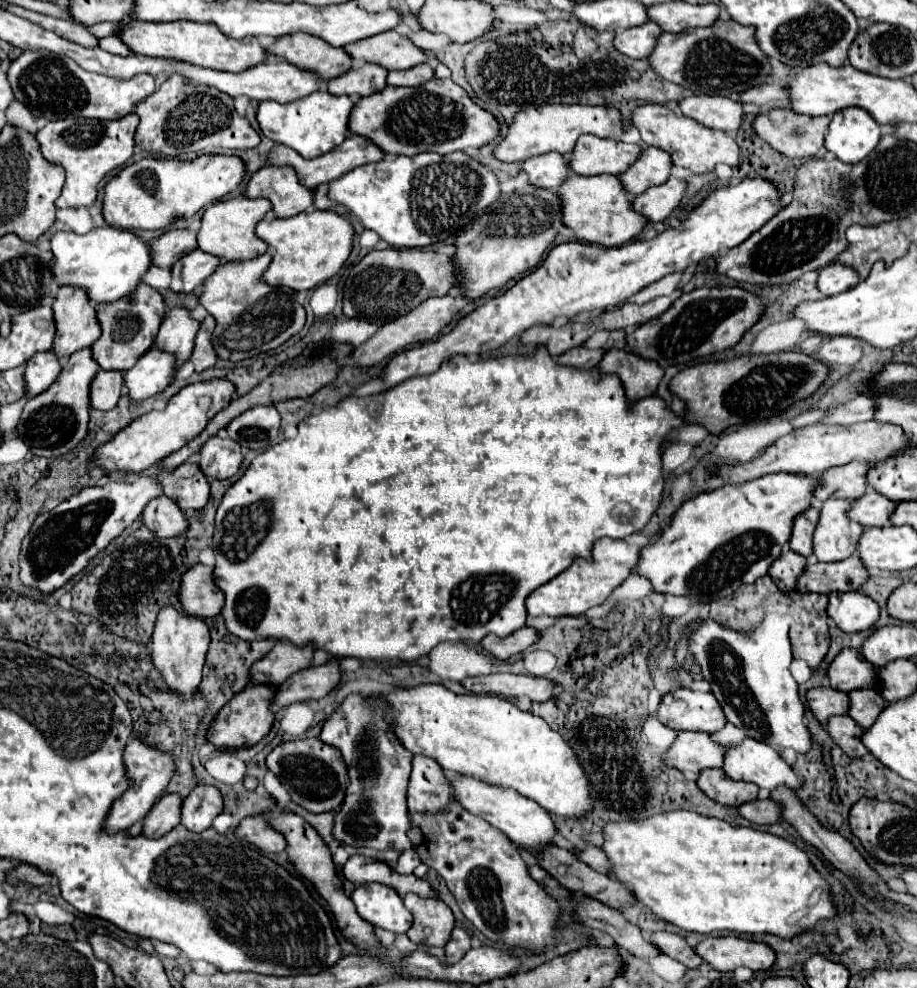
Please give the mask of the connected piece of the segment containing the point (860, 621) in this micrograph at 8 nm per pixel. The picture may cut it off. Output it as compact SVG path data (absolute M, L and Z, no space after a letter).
M861 591L829 595L827 615L835 625L847 633L869 629L879 619L877 603Z

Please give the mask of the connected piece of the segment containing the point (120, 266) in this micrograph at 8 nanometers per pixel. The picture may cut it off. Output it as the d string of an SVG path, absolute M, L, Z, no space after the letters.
M115 227L91 229L85 235L73 231L55 233L51 239L51 251L55 255L53 275L57 275L57 283L85 287L93 303L113 303L131 295L153 265L151 247L135 233Z

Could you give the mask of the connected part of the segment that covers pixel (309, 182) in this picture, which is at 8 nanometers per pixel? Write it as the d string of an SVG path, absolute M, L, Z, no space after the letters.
M351 133L349 139L345 139L345 143L341 143L341 147L335 147L333 151L329 151L329 155L321 155L321 157L317 157L317 159L305 159L305 157L297 155L297 151L293 151L291 147L275 145L273 151L269 153L269 163L273 163L273 165L291 165L291 167L297 171L301 185L307 187L307 189L315 189L315 187L319 187L321 183L331 183L331 181L343 177L345 173L353 171L353 169L359 167L359 165L381 161L383 155L385 155L385 153L381 151L381 147L377 147L373 141L369 141L369 139L363 137L363 135Z

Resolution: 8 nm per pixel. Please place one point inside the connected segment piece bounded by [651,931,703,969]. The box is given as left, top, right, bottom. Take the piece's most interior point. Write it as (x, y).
(669, 943)

